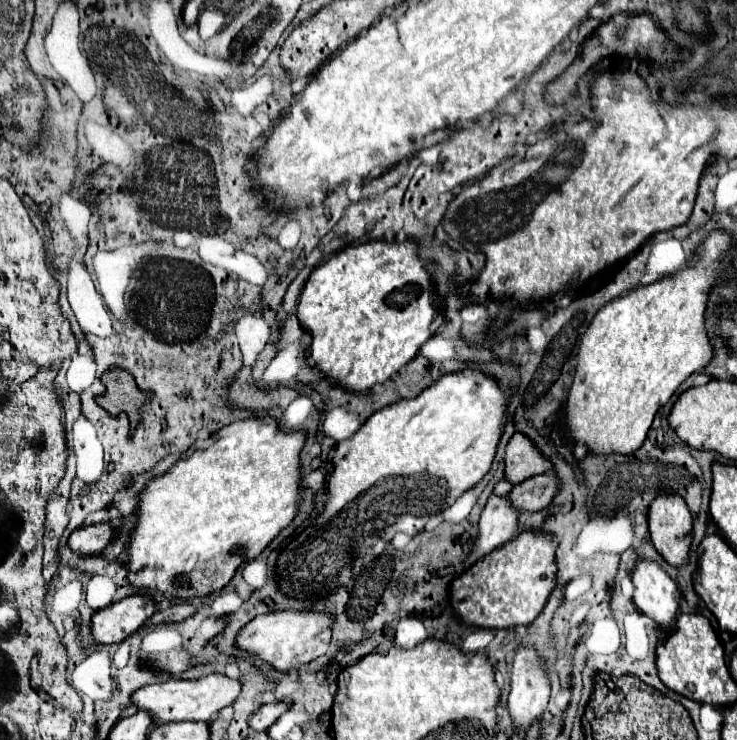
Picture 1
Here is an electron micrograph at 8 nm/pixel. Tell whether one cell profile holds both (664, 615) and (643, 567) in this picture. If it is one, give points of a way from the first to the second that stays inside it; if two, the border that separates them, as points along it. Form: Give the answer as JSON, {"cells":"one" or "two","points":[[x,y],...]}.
{"cells":"one","points":[[654,590]]}

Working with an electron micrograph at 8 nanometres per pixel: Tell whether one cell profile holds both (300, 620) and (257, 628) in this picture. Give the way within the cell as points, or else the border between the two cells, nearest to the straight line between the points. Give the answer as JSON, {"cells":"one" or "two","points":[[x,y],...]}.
{"cells":"one","points":[[278,629]]}

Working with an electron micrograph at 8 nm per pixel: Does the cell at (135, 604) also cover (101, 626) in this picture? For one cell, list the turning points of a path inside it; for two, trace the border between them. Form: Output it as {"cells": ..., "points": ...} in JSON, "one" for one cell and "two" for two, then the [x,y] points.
{"cells":"one","points":[[116,615]]}

